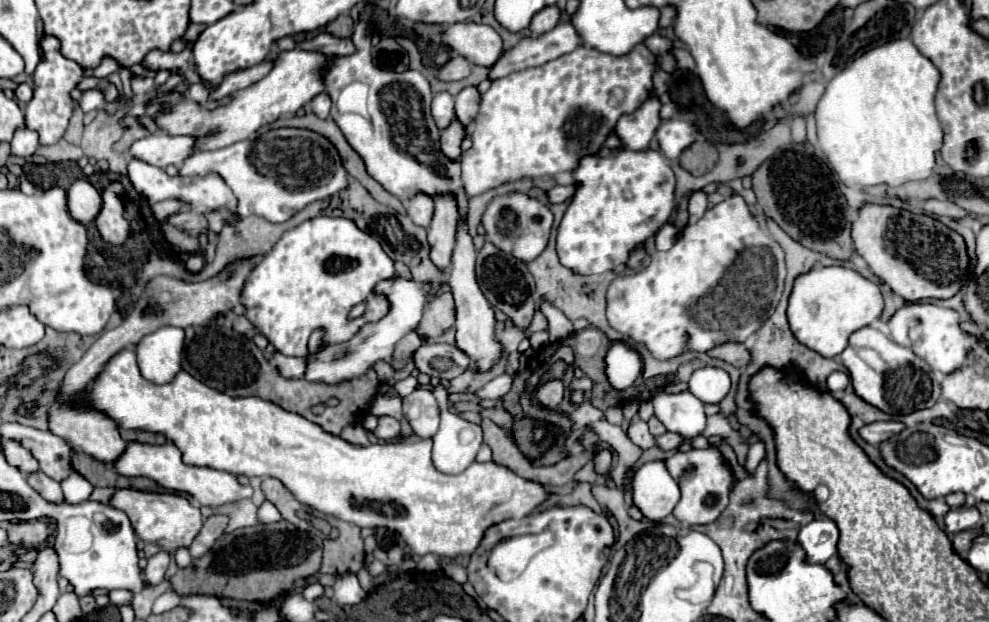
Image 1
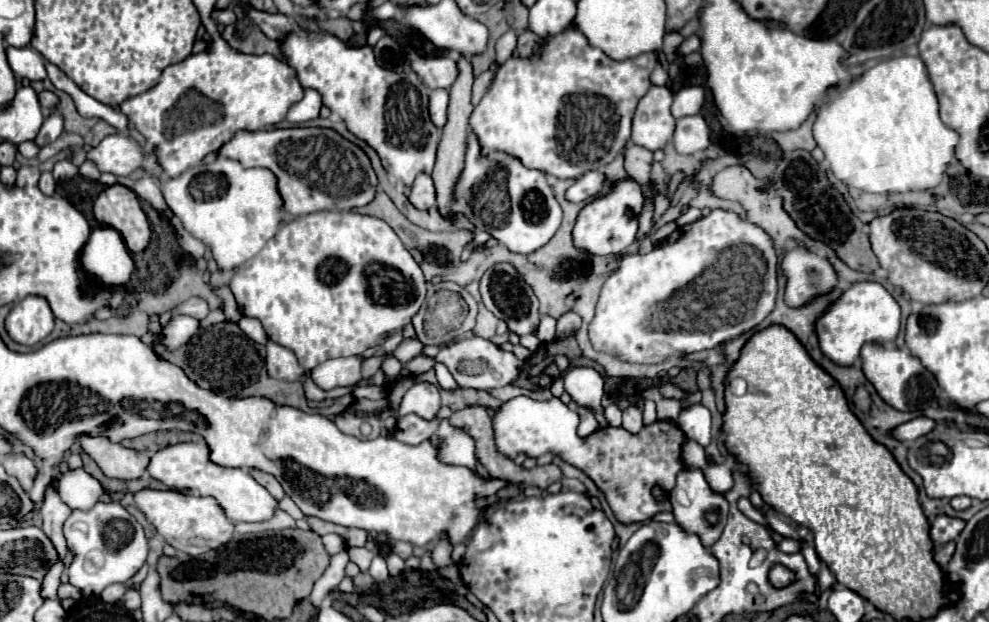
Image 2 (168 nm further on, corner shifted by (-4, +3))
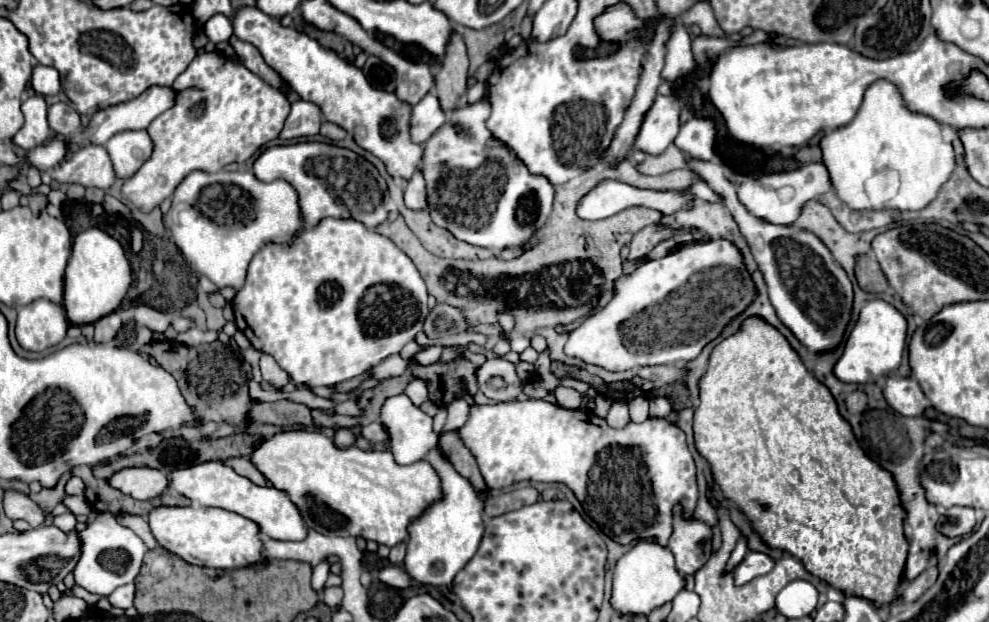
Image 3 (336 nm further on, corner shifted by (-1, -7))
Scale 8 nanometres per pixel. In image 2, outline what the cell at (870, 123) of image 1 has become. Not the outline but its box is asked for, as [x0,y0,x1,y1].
[813,56,959,194]

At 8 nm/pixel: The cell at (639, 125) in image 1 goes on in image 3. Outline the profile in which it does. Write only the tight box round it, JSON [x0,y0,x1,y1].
[634,96,682,156]

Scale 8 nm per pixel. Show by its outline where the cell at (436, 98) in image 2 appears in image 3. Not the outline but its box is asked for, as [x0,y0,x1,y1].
[410,92,444,144]

